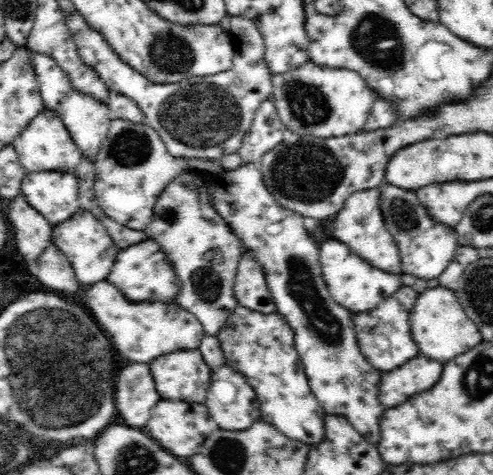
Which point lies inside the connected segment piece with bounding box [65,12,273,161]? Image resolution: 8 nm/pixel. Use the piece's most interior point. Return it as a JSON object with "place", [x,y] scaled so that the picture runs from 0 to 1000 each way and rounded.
{"place":[418,246]}

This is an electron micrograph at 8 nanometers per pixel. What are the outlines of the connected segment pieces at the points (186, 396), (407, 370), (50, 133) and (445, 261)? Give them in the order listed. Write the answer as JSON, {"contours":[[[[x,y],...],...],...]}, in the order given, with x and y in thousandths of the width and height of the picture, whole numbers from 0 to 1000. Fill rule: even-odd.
{"contours":[[[[402,737],[349,741],[325,749],[304,766],[308,792],[316,800],[316,821],[333,842],[418,844],[426,775]]],[[[860,749],[836,754],[828,766],[775,787],[767,842],[783,859],[824,846],[832,834],[876,817],[897,787],[897,766]]],[[[87,232],[28,293],[26,309],[49,354],[59,362],[110,360],[150,364],[168,335],[166,318],[146,295],[122,246],[105,232]]],[[[783,389],[773,402],[771,438],[783,480],[793,488],[811,524],[813,575],[856,589],[888,585],[909,564],[921,531],[931,520],[923,484],[884,469],[856,434],[842,402]]]]}

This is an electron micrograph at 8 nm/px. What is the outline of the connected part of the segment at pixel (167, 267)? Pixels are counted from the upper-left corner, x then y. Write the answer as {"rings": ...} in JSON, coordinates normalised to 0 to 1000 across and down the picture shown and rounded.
{"rings":[[[304,503],[243,526],[235,539],[235,556],[227,560],[223,581],[215,585],[215,592],[239,606],[252,625],[260,623],[264,632],[272,634],[357,636],[357,625],[365,613],[361,585],[355,581],[337,533],[325,524],[325,516],[316,507]]]}

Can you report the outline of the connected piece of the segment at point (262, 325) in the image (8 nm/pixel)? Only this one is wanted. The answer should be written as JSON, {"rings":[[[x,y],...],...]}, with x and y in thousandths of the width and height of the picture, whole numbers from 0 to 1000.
{"rings":[[[483,642],[438,705],[446,712],[458,766],[491,785],[519,823],[531,886],[556,895],[592,926],[627,937],[657,926],[653,876],[661,867],[625,813],[609,747],[598,735],[596,699],[572,663],[538,663]]]}

